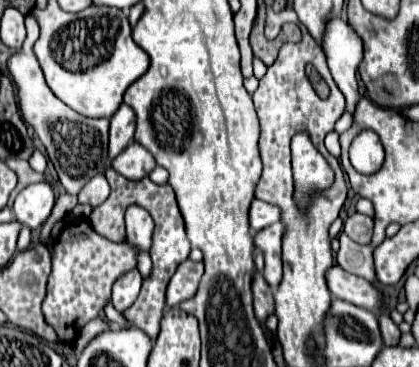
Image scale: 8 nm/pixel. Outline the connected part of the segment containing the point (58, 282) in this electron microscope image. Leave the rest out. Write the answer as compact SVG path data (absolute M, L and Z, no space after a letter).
M142 206L126 208L126 242L110 242L94 232L88 220L74 222L76 228L64 228L54 246L52 274L48 278L48 294L42 304L44 318L60 336L60 344L72 344L80 328L96 318L110 298L116 278L136 268L136 250L148 250L152 245L154 222Z

